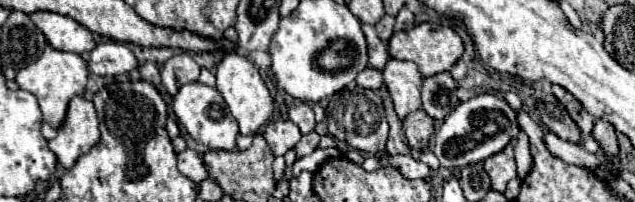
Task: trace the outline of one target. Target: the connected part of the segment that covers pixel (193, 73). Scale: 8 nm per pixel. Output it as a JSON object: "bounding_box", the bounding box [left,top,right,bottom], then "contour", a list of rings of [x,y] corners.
{"bounding_box":[161,53,199,95],"contour":[[[179,53],[179,55],[173,55],[163,65],[161,77],[163,77],[165,89],[171,95],[175,95],[181,85],[193,83],[193,81],[199,79],[199,65],[195,63],[195,59],[189,53]]]}

